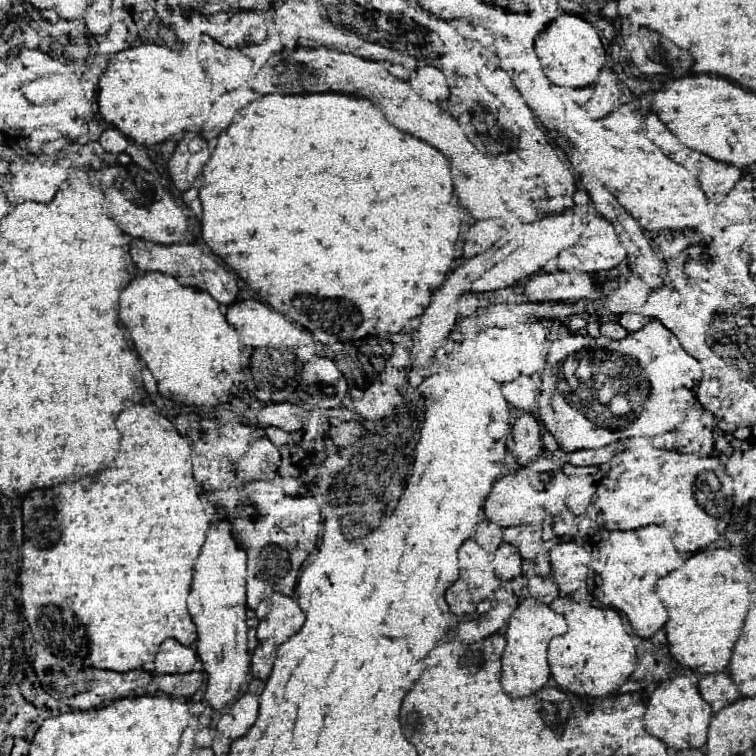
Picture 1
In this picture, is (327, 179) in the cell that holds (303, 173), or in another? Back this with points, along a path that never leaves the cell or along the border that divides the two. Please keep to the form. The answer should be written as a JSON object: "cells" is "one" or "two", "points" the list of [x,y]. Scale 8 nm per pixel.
{"cells":"one","points":[[315,183]]}

